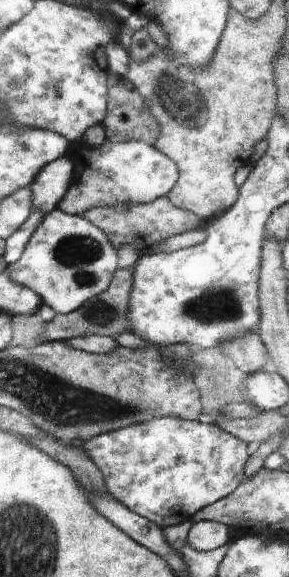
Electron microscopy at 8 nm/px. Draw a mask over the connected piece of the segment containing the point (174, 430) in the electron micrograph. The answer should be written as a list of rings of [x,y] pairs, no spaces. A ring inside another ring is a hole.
[[[174,416],[154,418],[149,422],[100,434],[86,442],[84,449],[103,473],[107,491],[112,498],[161,528],[184,523],[198,510],[204,510],[206,506],[231,495],[243,481],[252,452],[252,447],[245,441],[216,424]]]

